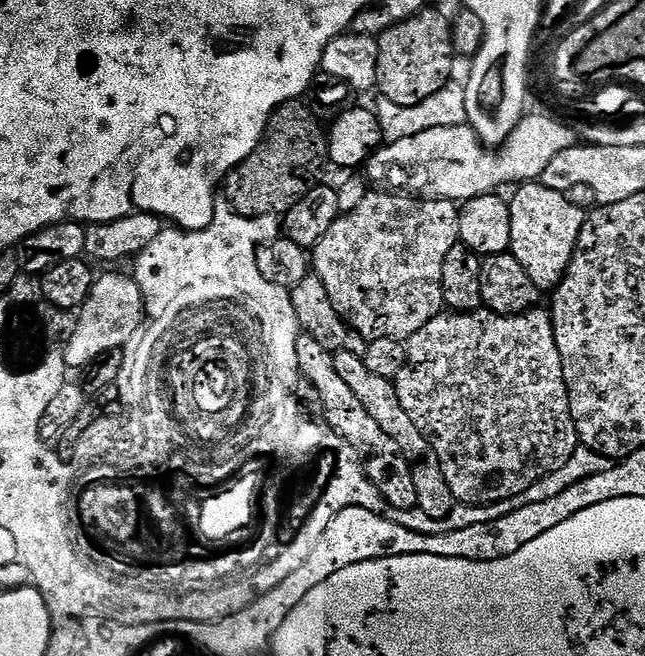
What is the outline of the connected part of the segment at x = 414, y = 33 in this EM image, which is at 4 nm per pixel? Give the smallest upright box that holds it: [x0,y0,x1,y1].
[376,6,453,106]

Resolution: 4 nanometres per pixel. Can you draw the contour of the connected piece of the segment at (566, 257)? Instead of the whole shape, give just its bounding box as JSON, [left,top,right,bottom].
[510,182,586,290]

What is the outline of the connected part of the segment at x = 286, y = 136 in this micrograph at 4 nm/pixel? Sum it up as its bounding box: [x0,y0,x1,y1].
[222,99,329,217]

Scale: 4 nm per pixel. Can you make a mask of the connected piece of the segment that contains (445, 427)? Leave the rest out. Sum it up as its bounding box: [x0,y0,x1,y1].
[394,306,578,504]

